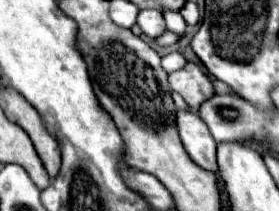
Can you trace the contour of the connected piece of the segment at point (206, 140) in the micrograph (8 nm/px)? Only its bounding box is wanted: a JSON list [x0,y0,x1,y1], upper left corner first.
[178,112,218,174]

